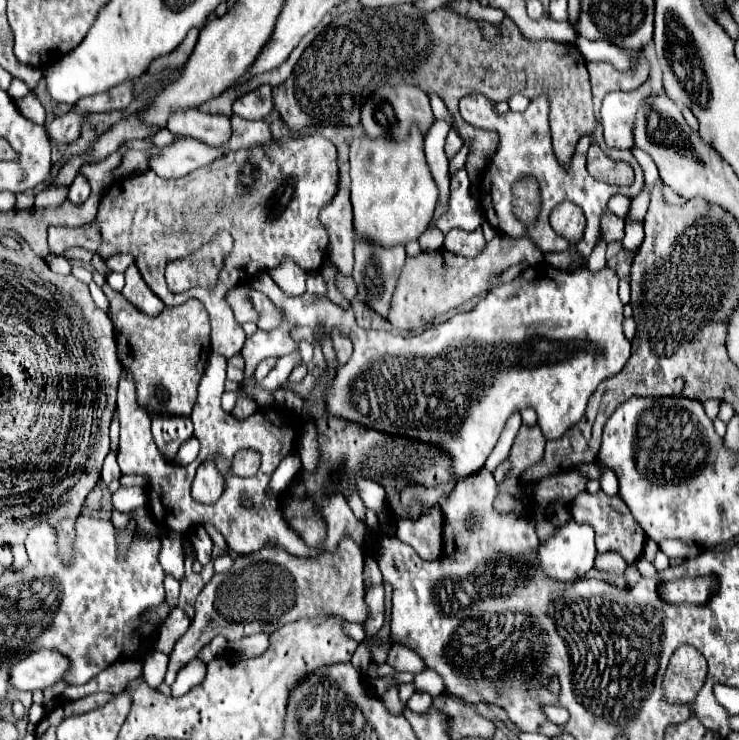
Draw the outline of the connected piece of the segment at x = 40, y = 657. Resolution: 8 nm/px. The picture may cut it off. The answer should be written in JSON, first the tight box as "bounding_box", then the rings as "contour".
{"bounding_box":[9,649,69,691],"contour":[[[35,649],[23,655],[11,669],[9,683],[21,691],[47,689],[59,683],[69,669],[69,661],[55,651]]]}

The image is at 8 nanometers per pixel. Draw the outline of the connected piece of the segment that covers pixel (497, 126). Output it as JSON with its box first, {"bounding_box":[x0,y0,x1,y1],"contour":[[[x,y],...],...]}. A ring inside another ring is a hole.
{"bounding_box":[459,97,645,259],"contour":[[[463,97],[463,101],[459,103],[459,109],[461,109],[461,117],[477,127],[477,129],[485,129],[485,131],[495,131],[499,135],[499,145],[497,145],[497,151],[487,167],[487,171],[491,173],[491,191],[489,191],[489,197],[491,197],[491,203],[493,203],[493,211],[485,211],[485,215],[491,215],[493,219],[487,219],[497,231],[509,235],[509,237],[523,237],[523,235],[529,235],[529,239],[543,251],[543,253],[551,253],[551,251],[563,251],[563,249],[569,249],[569,243],[567,239],[555,235],[555,231],[551,229],[549,225],[549,213],[553,211],[553,207],[557,207],[559,203],[563,201],[571,201],[575,205],[579,205],[587,217],[587,229],[585,229],[585,235],[583,239],[575,245],[579,249],[579,253],[583,253],[583,257],[587,259],[589,253],[593,251],[599,235],[601,235],[601,217],[603,217],[603,211],[607,209],[607,201],[621,193],[629,199],[637,197],[643,187],[645,187],[645,179],[643,179],[643,169],[639,167],[639,163],[635,161],[633,153],[631,151],[617,151],[617,149],[609,149],[607,147],[603,137],[603,127],[598,122],[597,127],[593,135],[583,136],[579,145],[577,145],[577,151],[575,151],[575,157],[573,157],[573,163],[571,167],[561,167],[557,161],[555,161],[555,155],[553,155],[553,149],[551,149],[551,133],[549,133],[549,97],[535,97],[531,99],[529,107],[523,111],[523,113],[511,113],[507,112],[507,115],[498,116],[495,115],[493,105],[491,101],[483,101],[483,97]],[[591,141],[597,141],[597,144],[602,147],[603,151],[607,151],[609,157],[617,159],[617,161],[627,161],[629,165],[633,165],[635,169],[635,183],[631,187],[613,187],[613,185],[607,185],[607,183],[601,183],[601,181],[595,181],[587,169],[585,169],[585,157],[587,157],[587,149],[591,145]],[[525,175],[535,175],[539,179],[539,185],[541,185],[541,199],[543,199],[543,205],[537,223],[533,223],[530,226],[523,225],[521,221],[517,221],[511,213],[511,203],[509,203],[509,189],[511,185],[525,177]]]}

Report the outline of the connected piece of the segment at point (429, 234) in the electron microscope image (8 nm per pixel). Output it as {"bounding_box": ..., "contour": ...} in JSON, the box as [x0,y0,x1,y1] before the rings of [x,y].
{"bounding_box":[419,225,443,251],"contour":[[[433,225],[419,237],[419,245],[421,245],[421,249],[423,251],[437,251],[437,249],[441,249],[443,247],[443,233],[439,233]]]}

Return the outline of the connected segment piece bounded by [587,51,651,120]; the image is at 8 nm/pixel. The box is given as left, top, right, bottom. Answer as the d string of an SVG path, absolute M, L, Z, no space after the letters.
M643 51L637 53L637 63L629 71L617 71L611 63L605 63L605 61L587 63L591 89L593 89L594 112L597 120L599 120L601 101L603 101L603 97L609 91L615 91L615 89L619 89L619 91L637 89L649 77L649 69L651 69L651 65L645 59Z

